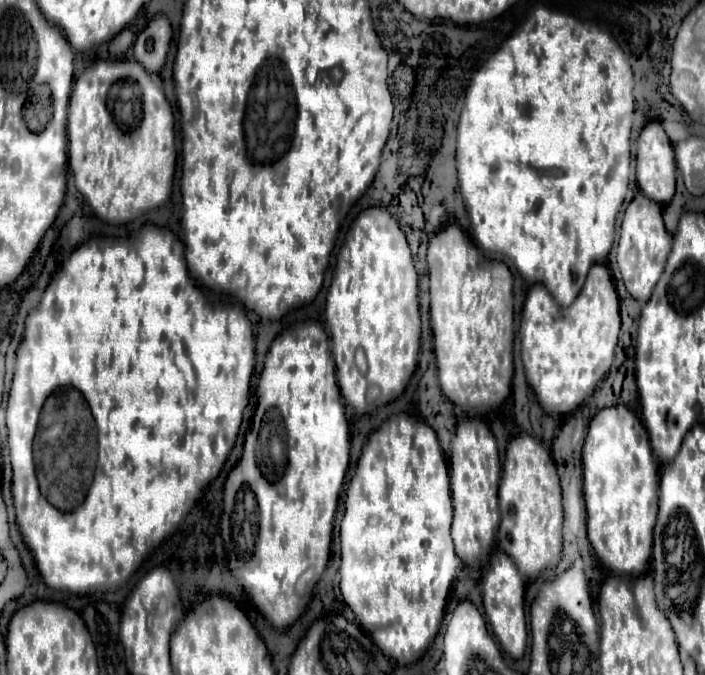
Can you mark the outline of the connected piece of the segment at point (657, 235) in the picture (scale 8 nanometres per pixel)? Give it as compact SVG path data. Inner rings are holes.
M638 192L634 196L632 204L626 208L626 214L622 220L620 244L618 244L618 266L620 266L626 290L640 304L650 300L654 284L658 282L660 274L664 272L670 248L672 248L672 236L664 228L660 204L652 202L642 192Z

